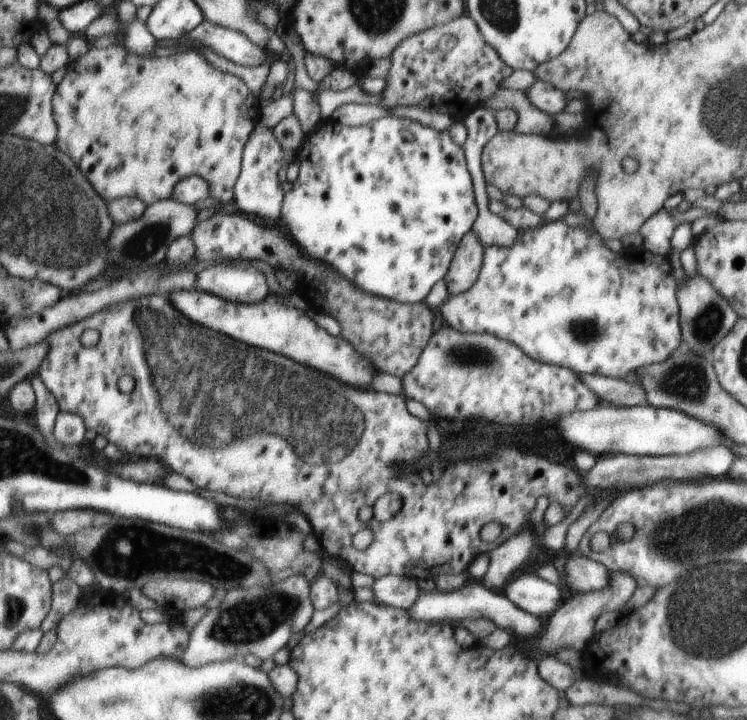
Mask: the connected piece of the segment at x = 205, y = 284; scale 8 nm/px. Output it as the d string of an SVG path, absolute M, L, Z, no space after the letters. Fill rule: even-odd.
M217 264L200 275L202 291L239 303L261 303L270 297L268 274L249 264Z

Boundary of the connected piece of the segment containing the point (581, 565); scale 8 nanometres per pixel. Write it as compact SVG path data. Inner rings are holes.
M578 551L568 558L563 572L568 576L568 586L575 593L598 592L610 586L610 572L602 564L582 554L578 556Z

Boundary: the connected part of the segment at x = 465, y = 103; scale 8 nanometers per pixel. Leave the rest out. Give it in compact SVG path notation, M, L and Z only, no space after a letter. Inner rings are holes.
M469 15L460 16L446 25L436 26L406 38L400 42L390 58L392 67L385 78L387 86L382 92L383 100L380 105L387 109L399 105L421 107L428 111L446 113L452 118L460 119L464 118L472 109L482 106L484 101L502 88L500 82L513 72L500 59L496 50L483 40L478 26Z

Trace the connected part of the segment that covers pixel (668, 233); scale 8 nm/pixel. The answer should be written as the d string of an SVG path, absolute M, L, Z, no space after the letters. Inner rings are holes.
M666 209L656 212L640 230L644 239L641 249L647 254L668 256L675 228L676 224Z

